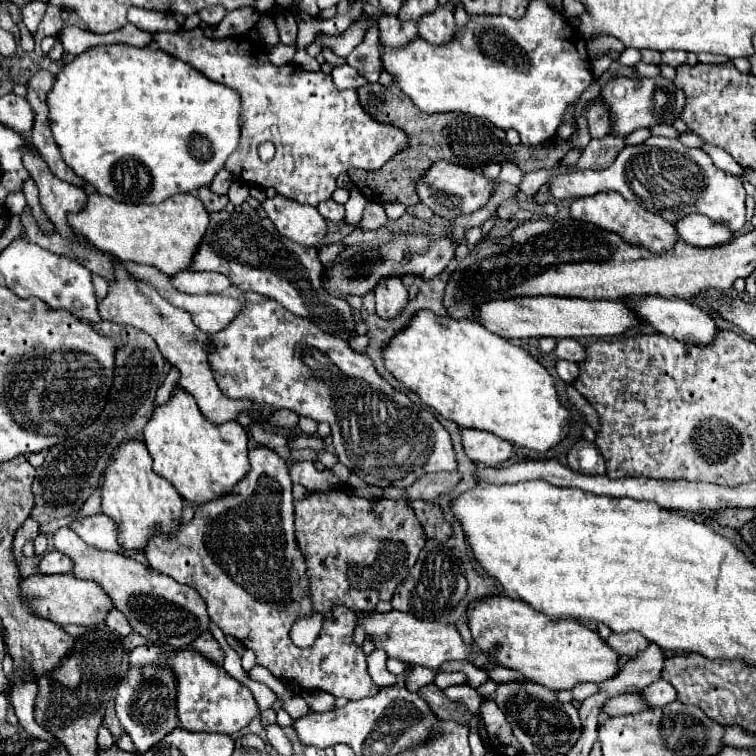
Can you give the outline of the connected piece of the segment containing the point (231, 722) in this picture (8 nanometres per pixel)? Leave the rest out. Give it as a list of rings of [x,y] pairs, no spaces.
[[[193,649],[167,651],[159,665],[175,675],[175,685],[177,685],[175,707],[177,707],[179,727],[185,731],[235,735],[243,731],[251,723],[251,719],[261,713],[253,693],[241,681],[233,679],[223,669],[223,665],[215,665],[213,661],[209,661],[207,657],[203,657]]]

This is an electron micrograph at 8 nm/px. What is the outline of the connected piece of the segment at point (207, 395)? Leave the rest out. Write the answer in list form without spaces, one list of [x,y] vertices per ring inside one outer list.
[[[115,265],[115,277],[117,277],[117,283],[113,287],[109,287],[107,297],[99,303],[99,317],[103,321],[133,325],[133,327],[149,333],[155,339],[163,357],[181,371],[181,379],[179,379],[177,387],[185,389],[187,393],[191,393],[195,397],[201,413],[209,421],[213,421],[213,423],[233,421],[237,413],[247,411],[247,409],[255,409],[255,405],[247,399],[223,397],[223,393],[219,391],[219,387],[213,379],[209,363],[207,363],[205,349],[209,343],[209,335],[193,325],[187,311],[181,311],[181,309],[169,305],[163,297],[157,295],[157,291],[151,285],[129,277],[121,265]]]

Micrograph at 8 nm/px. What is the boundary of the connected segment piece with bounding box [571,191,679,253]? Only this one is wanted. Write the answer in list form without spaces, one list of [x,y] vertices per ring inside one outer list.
[[[595,193],[591,197],[579,197],[571,203],[571,217],[579,219],[579,221],[587,221],[593,225],[599,225],[601,229],[619,233],[621,237],[625,237],[625,241],[631,241],[635,245],[647,245],[647,249],[655,251],[655,253],[663,253],[665,249],[671,249],[671,245],[679,239],[675,233],[673,223],[665,221],[663,217],[643,209],[637,203],[629,203],[625,201],[619,193]]]

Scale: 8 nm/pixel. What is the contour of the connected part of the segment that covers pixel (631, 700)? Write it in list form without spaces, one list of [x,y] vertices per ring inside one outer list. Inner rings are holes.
[[[627,693],[627,695],[617,695],[611,701],[605,703],[603,711],[607,715],[627,715],[627,713],[639,713],[643,709],[649,709],[651,705],[647,705],[643,701],[643,697],[639,697],[639,693]]]

